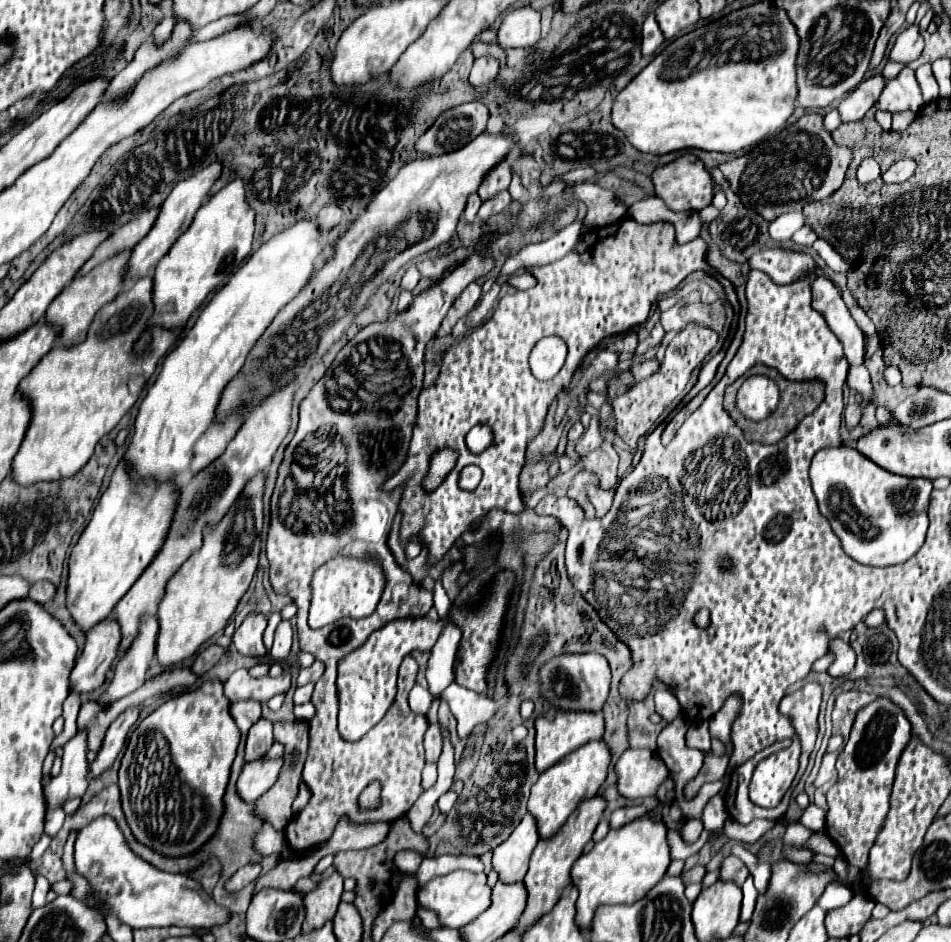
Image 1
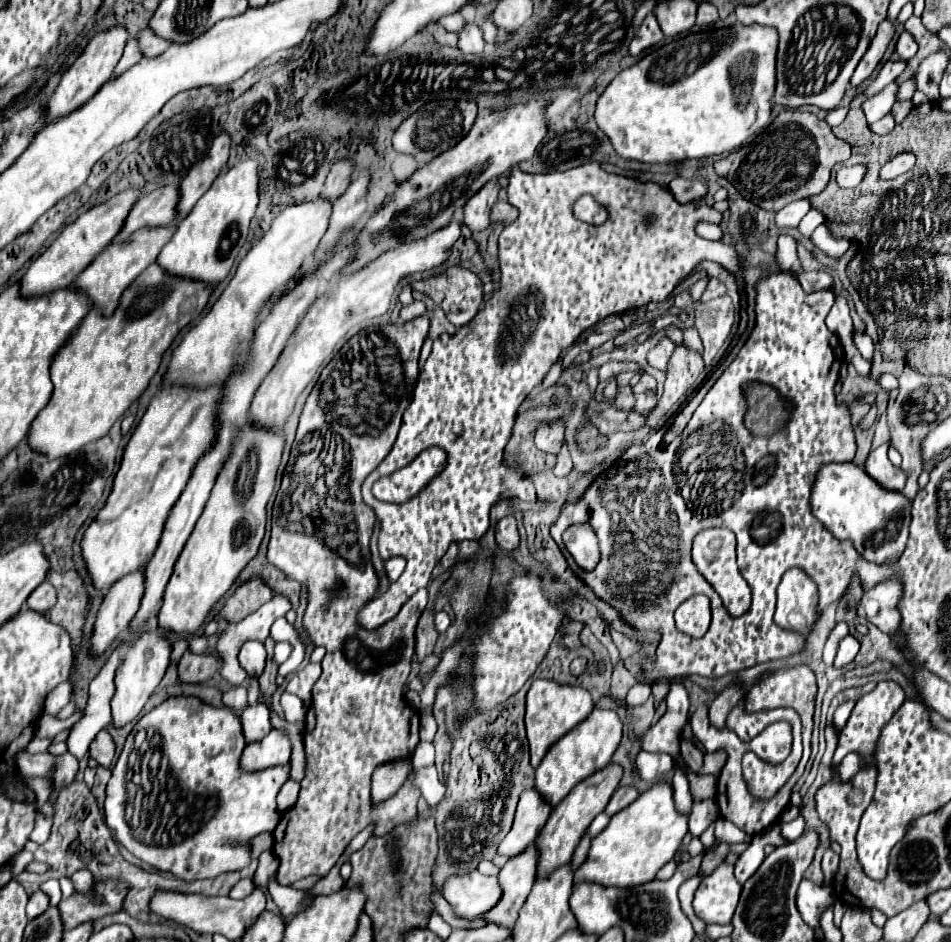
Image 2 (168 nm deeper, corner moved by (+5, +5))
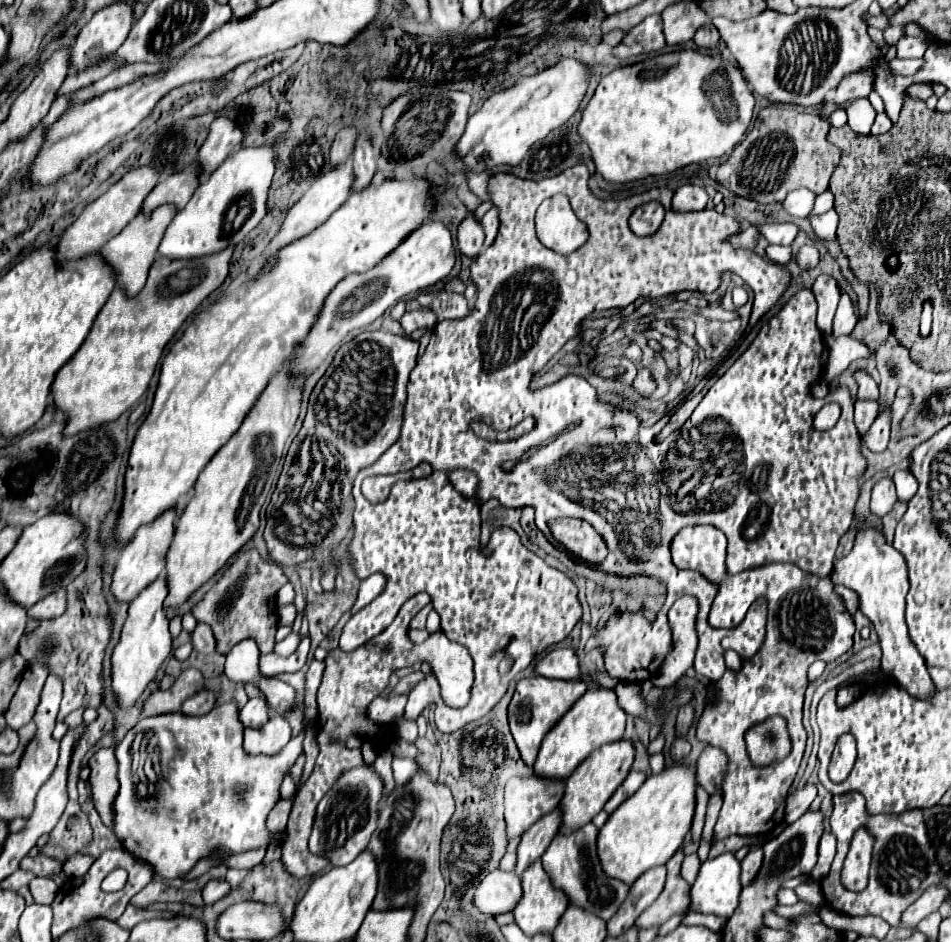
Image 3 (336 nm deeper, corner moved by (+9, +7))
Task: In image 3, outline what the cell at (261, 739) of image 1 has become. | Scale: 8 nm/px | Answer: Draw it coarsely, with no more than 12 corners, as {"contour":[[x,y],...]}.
{"contour":[[263,697],[249,699],[239,711],[245,727],[261,727],[269,719]]}

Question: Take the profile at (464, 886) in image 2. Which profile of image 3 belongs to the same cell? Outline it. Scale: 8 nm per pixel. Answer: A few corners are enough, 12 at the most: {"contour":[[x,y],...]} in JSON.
{"contour":[[491,871],[475,889],[485,915],[507,913],[521,897],[521,879]]}

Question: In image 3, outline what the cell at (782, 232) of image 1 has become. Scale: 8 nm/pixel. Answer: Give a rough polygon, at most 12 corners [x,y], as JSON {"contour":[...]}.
{"contour":[[797,189],[787,195],[783,209],[793,217],[807,217],[815,193]]}

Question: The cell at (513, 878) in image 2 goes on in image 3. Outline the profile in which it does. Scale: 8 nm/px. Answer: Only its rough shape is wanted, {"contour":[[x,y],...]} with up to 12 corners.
{"contour":[[559,807],[543,815],[517,847],[513,873],[541,859],[559,829]]}

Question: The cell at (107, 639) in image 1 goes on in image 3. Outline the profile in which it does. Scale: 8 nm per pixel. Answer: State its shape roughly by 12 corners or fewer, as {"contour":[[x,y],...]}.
{"contour":[[175,509],[143,525],[115,565],[111,593],[131,603],[165,569]]}

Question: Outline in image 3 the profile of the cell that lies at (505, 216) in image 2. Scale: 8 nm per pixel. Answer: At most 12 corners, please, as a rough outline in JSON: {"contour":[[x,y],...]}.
{"contour":[[495,205],[483,215],[485,247],[489,247],[499,229],[499,211]]}

